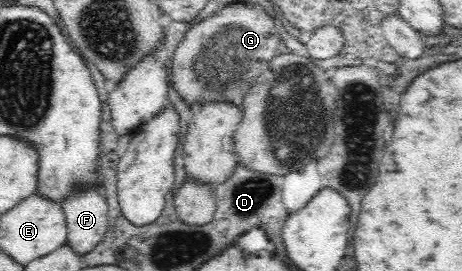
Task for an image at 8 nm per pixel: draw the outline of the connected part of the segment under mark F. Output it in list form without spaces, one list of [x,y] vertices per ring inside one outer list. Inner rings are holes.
[[[99,185],[76,191],[61,204],[65,219],[63,245],[82,255],[102,242],[108,231],[109,205]]]

